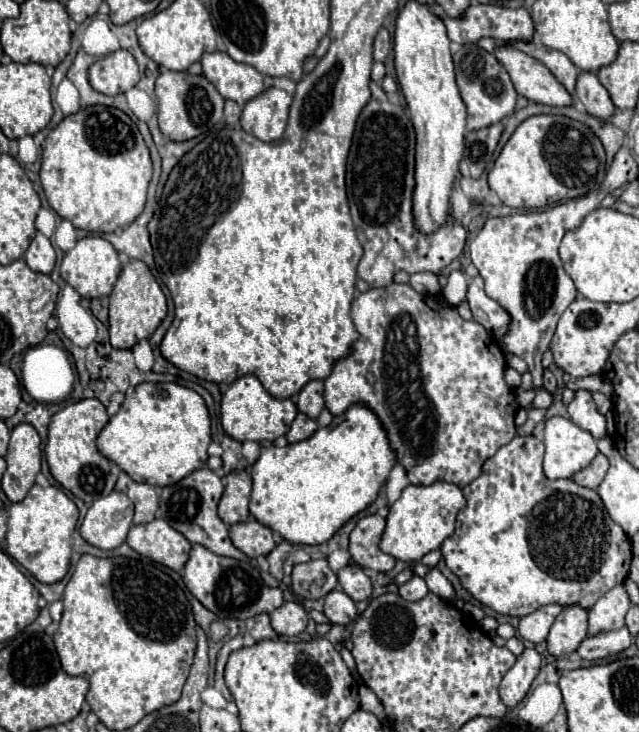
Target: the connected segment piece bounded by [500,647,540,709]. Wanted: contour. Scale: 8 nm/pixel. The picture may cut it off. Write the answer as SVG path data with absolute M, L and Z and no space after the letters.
M526 647L526 651L516 659L514 667L504 675L500 683L500 699L502 703L512 709L516 707L528 693L532 681L540 673L540 655L536 649Z

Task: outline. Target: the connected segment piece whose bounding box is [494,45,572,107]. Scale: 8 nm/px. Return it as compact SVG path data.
M498 45L494 57L506 67L518 95L542 105L562 107L572 103L570 93L556 81L556 77L524 51L510 45Z

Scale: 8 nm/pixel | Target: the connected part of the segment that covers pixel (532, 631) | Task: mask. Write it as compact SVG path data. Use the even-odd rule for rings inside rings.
M552 603L552 605L544 605L540 609L536 609L534 613L526 615L520 619L520 627L518 627L518 633L522 639L530 641L530 643L542 643L552 627L552 623L556 621L556 617L560 615L562 607Z

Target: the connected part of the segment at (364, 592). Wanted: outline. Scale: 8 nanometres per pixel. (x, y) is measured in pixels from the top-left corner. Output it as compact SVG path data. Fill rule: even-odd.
M350 563L338 571L338 583L340 583L342 591L348 593L354 601L364 601L372 593L373 586L370 577L364 573L362 567L358 567L354 563Z

